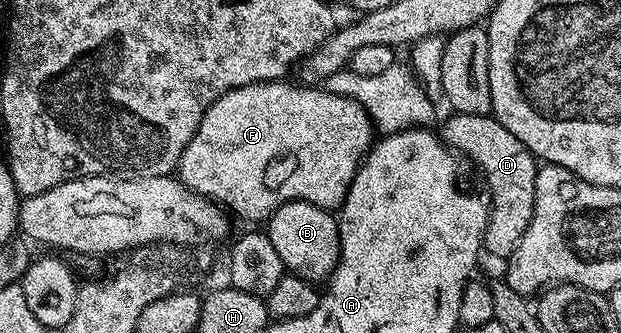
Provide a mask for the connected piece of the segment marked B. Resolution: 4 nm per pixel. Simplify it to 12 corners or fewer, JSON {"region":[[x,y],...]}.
{"region":[[286,202],[268,233],[283,267],[315,284],[338,263],[338,220]]}

